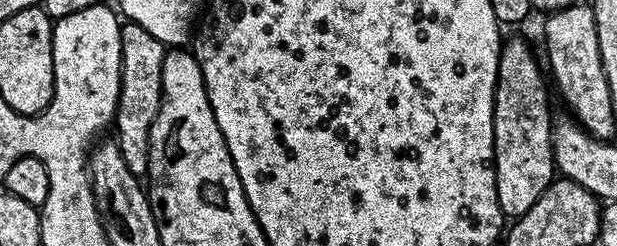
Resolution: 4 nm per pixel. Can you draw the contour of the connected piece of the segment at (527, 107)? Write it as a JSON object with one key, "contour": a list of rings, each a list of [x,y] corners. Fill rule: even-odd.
{"contour":[[[512,38],[509,42],[507,39],[501,45],[494,104],[496,187],[500,213],[512,220],[530,212],[530,208],[534,208],[534,200],[538,200],[538,196],[542,196],[542,192],[554,180],[552,160],[554,122],[553,119],[548,119],[550,86],[542,66],[541,70],[531,48],[522,39]]]}

